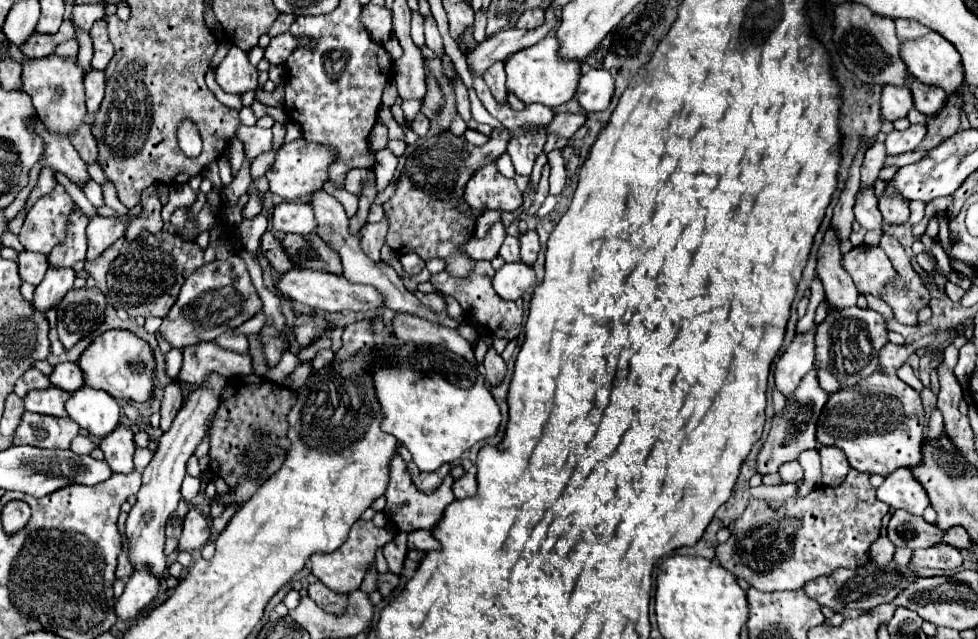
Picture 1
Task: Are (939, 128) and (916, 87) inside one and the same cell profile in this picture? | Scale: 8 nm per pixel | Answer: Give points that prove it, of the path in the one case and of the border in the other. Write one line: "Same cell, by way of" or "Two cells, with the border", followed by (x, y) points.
Two cells, with the border (929, 118), (939, 114), (939, 112), (943, 110), (943, 108), (947, 105), (948, 97), (950, 97), (950, 95)

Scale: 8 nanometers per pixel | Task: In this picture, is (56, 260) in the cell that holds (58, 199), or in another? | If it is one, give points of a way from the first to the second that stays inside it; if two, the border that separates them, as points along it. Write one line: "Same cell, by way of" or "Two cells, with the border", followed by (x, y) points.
Two cells, with the border (49, 256), (53, 248), (66, 239), (67, 218), (70, 216), (74, 204)

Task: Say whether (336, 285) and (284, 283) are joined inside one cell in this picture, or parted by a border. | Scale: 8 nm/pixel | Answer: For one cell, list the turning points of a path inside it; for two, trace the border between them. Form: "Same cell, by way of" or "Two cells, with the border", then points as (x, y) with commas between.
Same cell, by way of (314, 289)

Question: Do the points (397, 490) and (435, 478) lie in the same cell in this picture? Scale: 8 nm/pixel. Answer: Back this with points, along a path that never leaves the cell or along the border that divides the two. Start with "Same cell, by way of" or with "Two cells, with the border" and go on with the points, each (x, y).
Two cells, with the border (398, 455), (401, 455), (407, 463), (411, 478), (421, 492), (432, 494), (444, 479)

